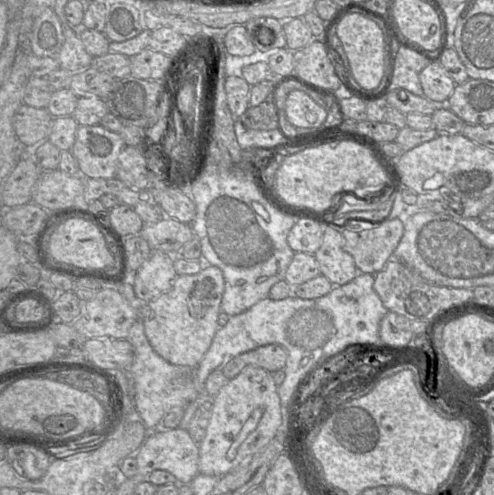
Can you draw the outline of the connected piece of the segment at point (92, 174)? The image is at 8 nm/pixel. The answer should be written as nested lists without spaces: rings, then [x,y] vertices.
[[[100,124],[79,126],[71,152],[83,177],[111,179],[116,177],[117,160],[124,146],[118,133]]]

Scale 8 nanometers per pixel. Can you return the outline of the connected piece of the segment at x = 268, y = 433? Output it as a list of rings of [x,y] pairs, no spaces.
[[[246,366],[226,383],[213,398],[213,412],[206,435],[199,443],[199,471],[221,477],[245,458],[259,452],[276,436],[282,424],[282,406],[272,372]]]

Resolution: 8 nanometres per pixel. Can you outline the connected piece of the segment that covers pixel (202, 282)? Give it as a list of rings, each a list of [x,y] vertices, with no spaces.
[[[210,265],[196,274],[178,275],[169,291],[144,304],[145,334],[154,351],[171,364],[195,369],[220,328],[218,317],[224,290],[225,280],[222,270]]]

